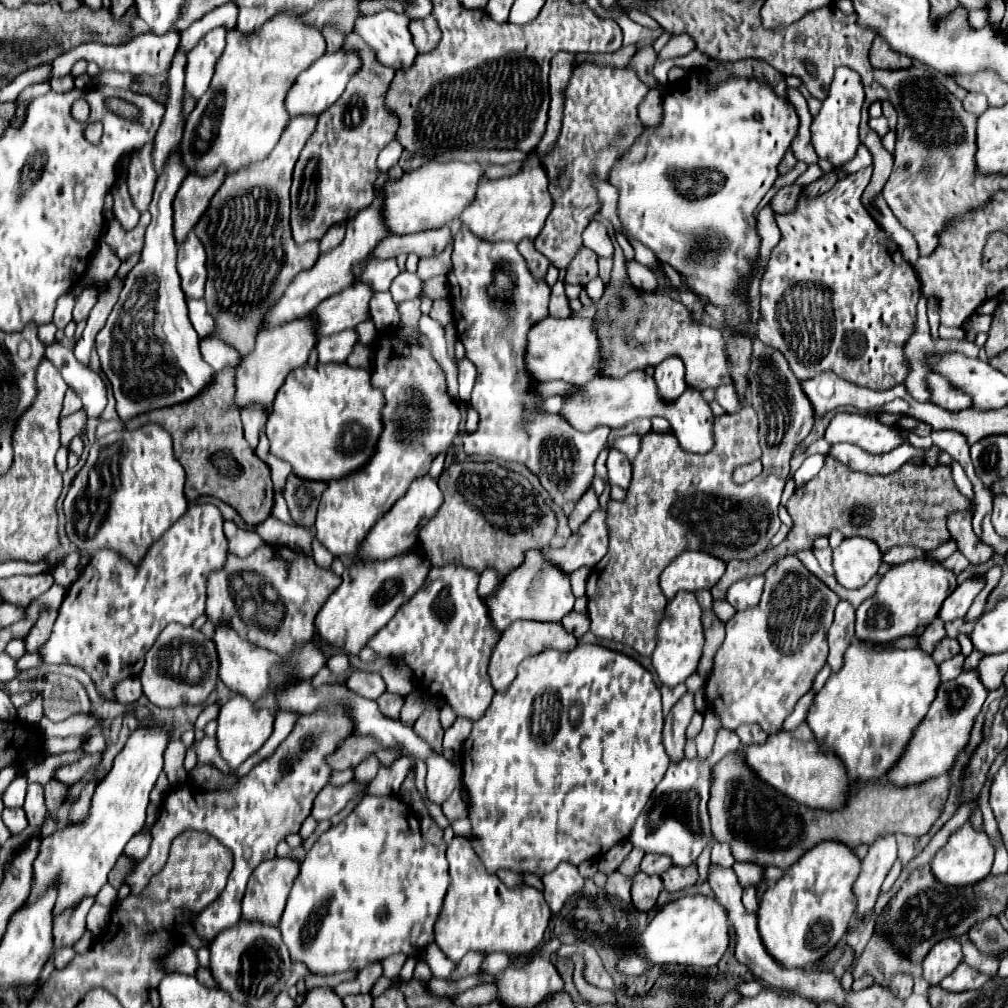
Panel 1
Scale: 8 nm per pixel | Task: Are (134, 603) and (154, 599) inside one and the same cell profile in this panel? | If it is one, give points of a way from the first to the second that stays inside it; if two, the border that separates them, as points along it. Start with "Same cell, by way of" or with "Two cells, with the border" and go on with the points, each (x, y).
Same cell, by way of (144, 599)

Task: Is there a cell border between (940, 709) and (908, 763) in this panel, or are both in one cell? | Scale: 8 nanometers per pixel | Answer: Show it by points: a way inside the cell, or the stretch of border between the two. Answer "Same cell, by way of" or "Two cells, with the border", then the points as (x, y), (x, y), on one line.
Same cell, by way of (929, 739)

